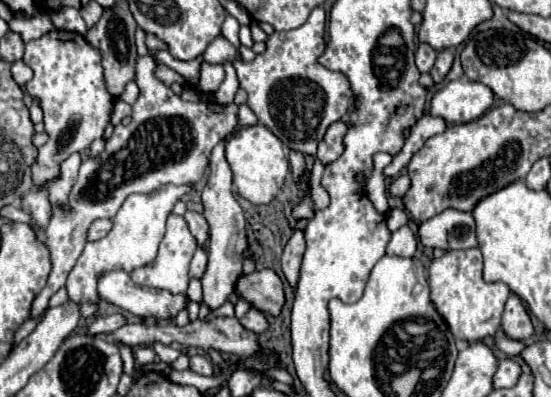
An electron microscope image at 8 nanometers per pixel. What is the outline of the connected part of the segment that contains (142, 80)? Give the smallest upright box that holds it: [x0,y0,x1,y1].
[32,55,238,317]

